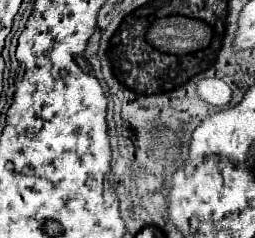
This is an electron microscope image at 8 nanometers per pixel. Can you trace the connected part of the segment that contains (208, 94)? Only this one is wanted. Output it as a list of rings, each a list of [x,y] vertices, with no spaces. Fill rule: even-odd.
[[[205,78],[203,82],[199,82],[197,94],[213,106],[225,106],[231,100],[229,86],[223,80],[217,80],[217,78]]]

